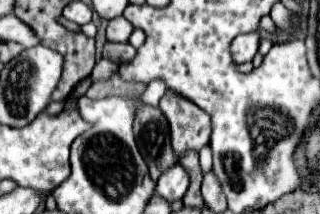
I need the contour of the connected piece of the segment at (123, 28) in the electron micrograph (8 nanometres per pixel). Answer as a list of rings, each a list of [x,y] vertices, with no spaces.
[[[118,16],[118,18],[110,20],[110,24],[106,28],[106,38],[108,38],[108,42],[128,42],[132,30],[134,30],[134,26],[124,16]]]

